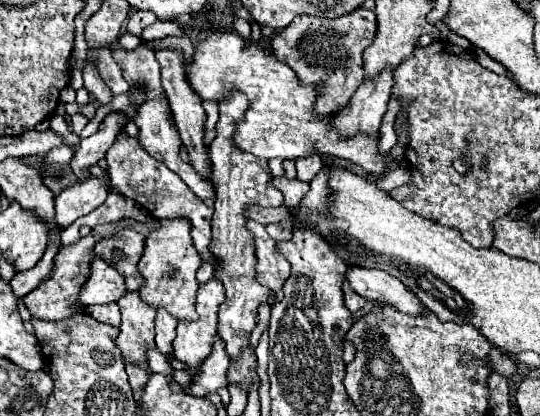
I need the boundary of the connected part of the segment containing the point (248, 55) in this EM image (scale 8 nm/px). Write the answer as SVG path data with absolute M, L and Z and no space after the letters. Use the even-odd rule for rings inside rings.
M210 32L204 40L194 42L194 54L192 60L184 60L184 68L186 68L186 80L192 88L192 92L202 98L202 100L212 100L216 104L230 100L234 96L234 92L242 92L246 94L250 106L244 112L244 118L240 122L236 122L236 130L232 134L232 142L244 150L250 152L258 158L270 160L270 158L286 158L286 160L296 160L300 156L308 156L312 152L320 152L320 154L330 154L342 160L348 160L352 164L362 166L366 172L370 174L382 174L384 172L384 156L378 152L378 138L370 140L366 136L354 136L350 140L342 140L336 136L334 128L330 126L332 116L318 116L312 108L316 102L316 88L308 88L302 86L296 78L296 74L290 70L288 64L280 62L274 58L274 54L260 50L252 40L246 40L242 36L238 36L236 32Z

